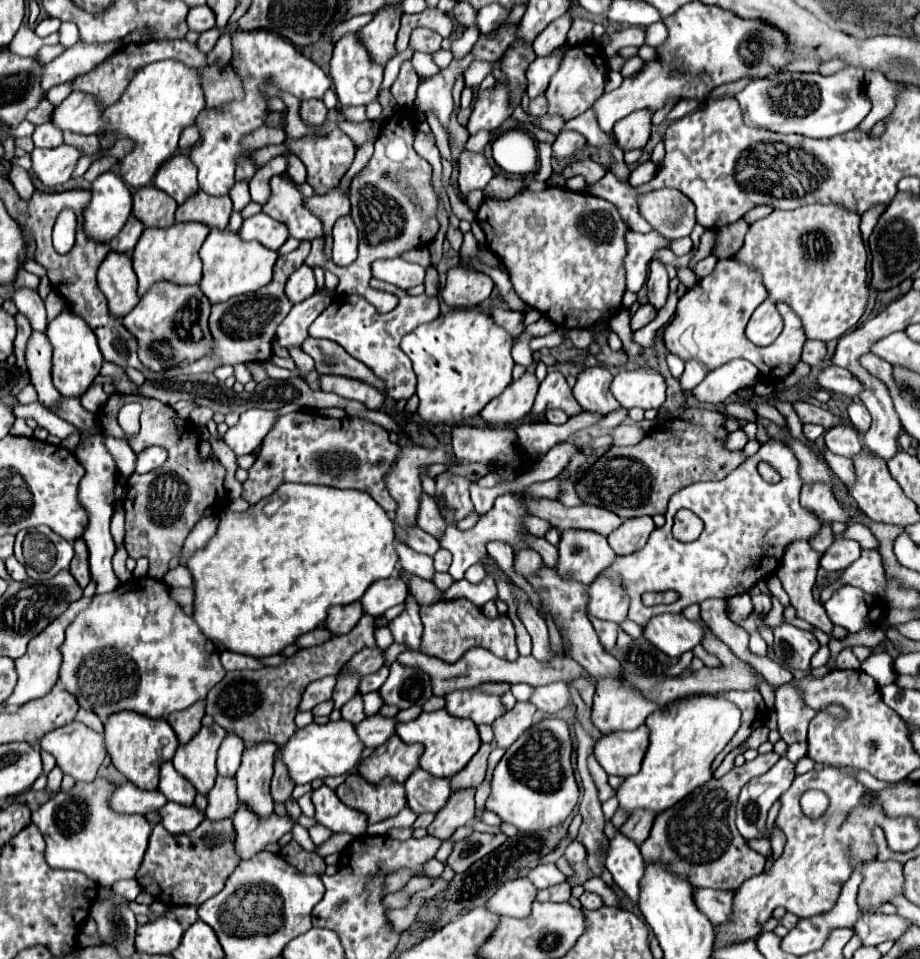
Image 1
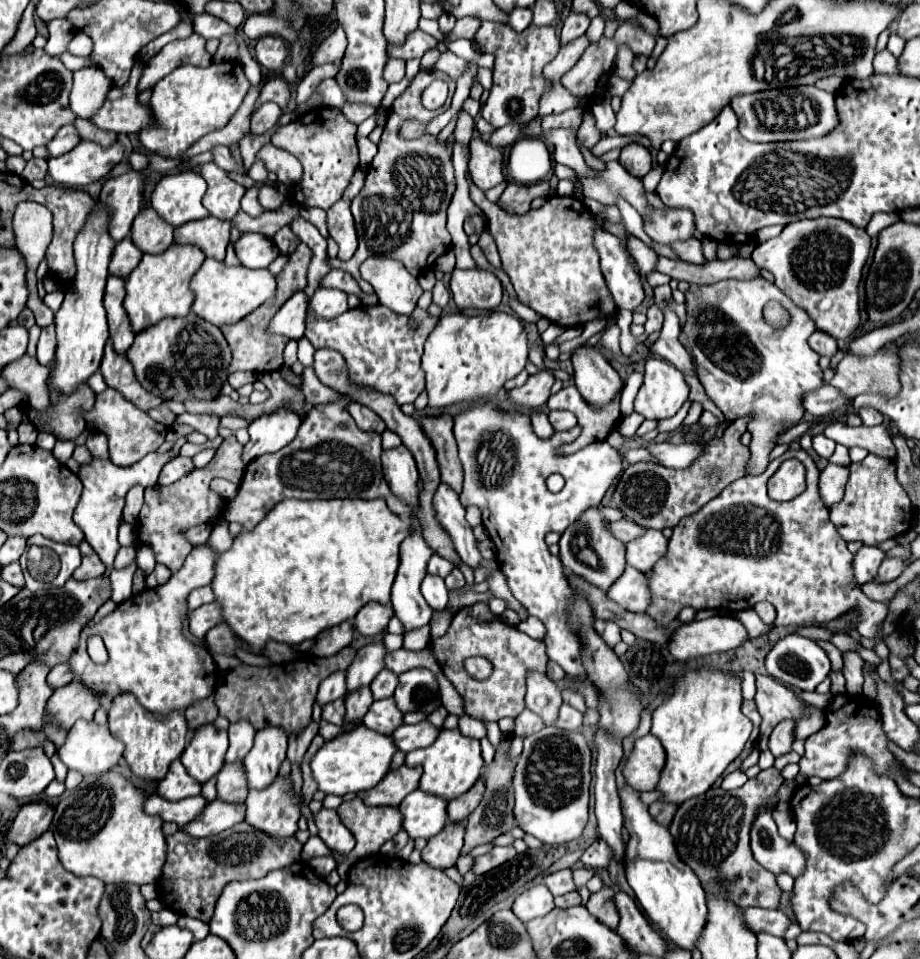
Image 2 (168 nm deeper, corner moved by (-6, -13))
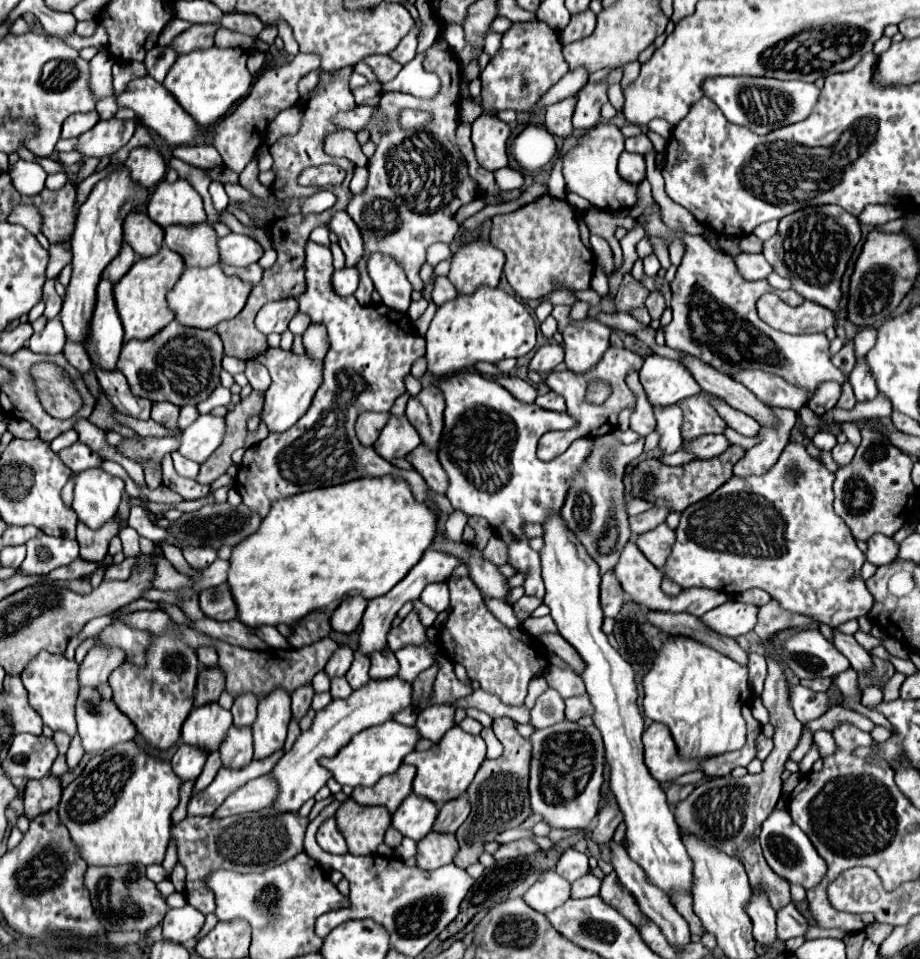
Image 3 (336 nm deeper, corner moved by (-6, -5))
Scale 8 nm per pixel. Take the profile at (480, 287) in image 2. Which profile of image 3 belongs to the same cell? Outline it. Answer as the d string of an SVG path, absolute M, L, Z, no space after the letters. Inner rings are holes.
M472 241L460 247L452 257L448 279L458 293L470 295L478 287L498 287L504 267L504 253L490 243Z

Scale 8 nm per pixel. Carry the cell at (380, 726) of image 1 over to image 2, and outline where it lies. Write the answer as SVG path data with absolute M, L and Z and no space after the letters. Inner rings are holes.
M420 721L416 725L398 727L392 733L392 737L394 737L398 749L408 753L408 751L414 751L414 749L430 747L436 741L438 733L440 733L440 727L434 727L430 721Z

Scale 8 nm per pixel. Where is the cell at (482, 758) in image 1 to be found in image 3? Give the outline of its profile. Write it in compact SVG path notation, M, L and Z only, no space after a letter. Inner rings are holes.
M462 795L460 799L452 803L444 803L440 807L438 819L432 829L438 833L456 833L456 829L466 821L468 813L470 813L470 801L468 795Z

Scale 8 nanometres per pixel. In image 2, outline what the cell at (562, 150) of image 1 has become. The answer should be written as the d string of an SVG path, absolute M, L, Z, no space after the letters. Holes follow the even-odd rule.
M586 111L586 113L584 113L584 121L582 121L582 125L580 125L580 131L578 131L578 141L580 141L586 149L590 149L592 145L598 143L600 137L602 137L602 133L596 129L594 115Z

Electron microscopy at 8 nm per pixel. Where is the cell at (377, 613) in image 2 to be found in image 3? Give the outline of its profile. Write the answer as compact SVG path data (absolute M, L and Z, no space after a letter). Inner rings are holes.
M362 595L356 597L348 597L340 603L340 607L332 613L332 629L340 631L340 633L352 633L360 627L362 615L368 607L368 599L364 599Z

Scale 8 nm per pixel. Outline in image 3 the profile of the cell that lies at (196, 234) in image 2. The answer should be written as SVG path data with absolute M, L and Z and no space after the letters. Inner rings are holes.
M204 221L196 227L166 227L164 243L184 257L186 267L210 267L220 261L220 251L216 247L218 235L214 227Z

